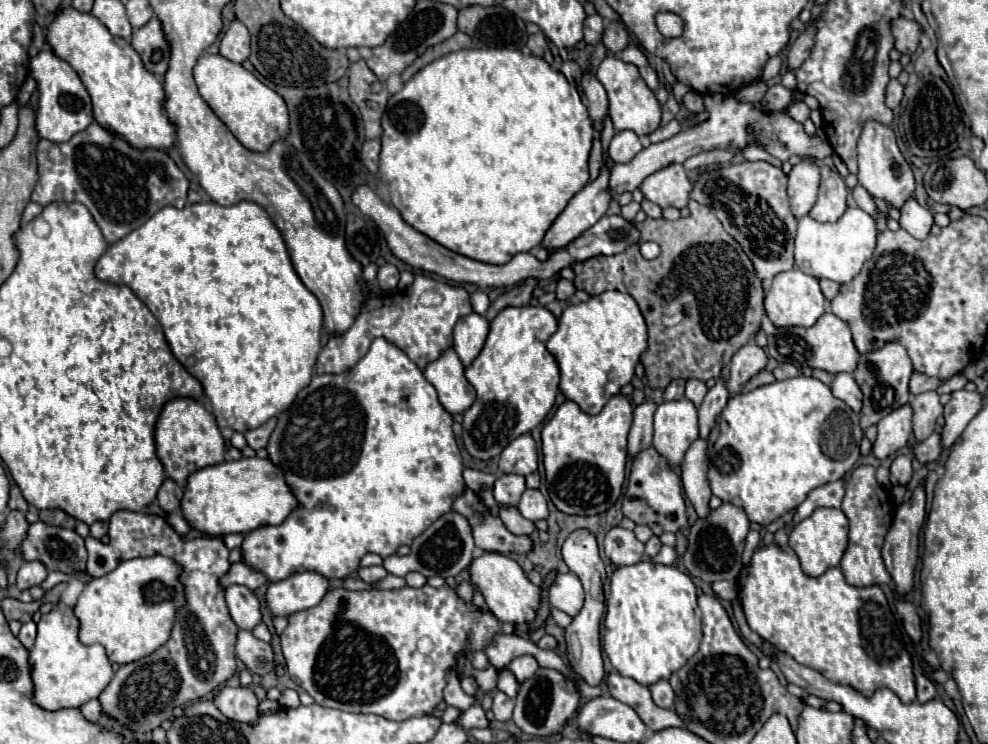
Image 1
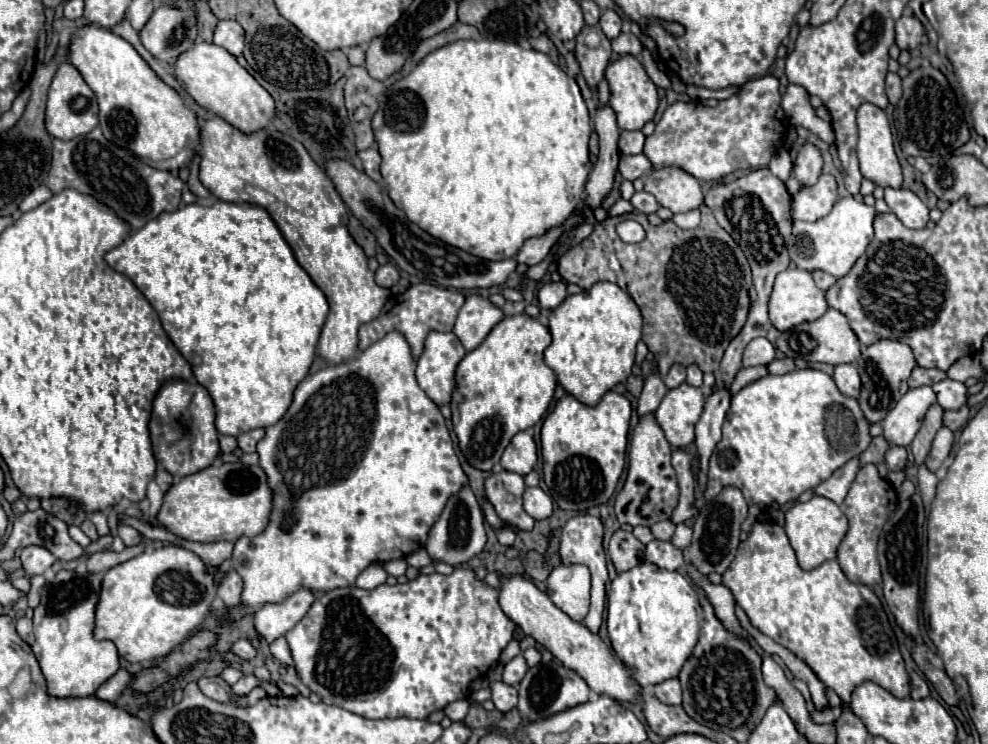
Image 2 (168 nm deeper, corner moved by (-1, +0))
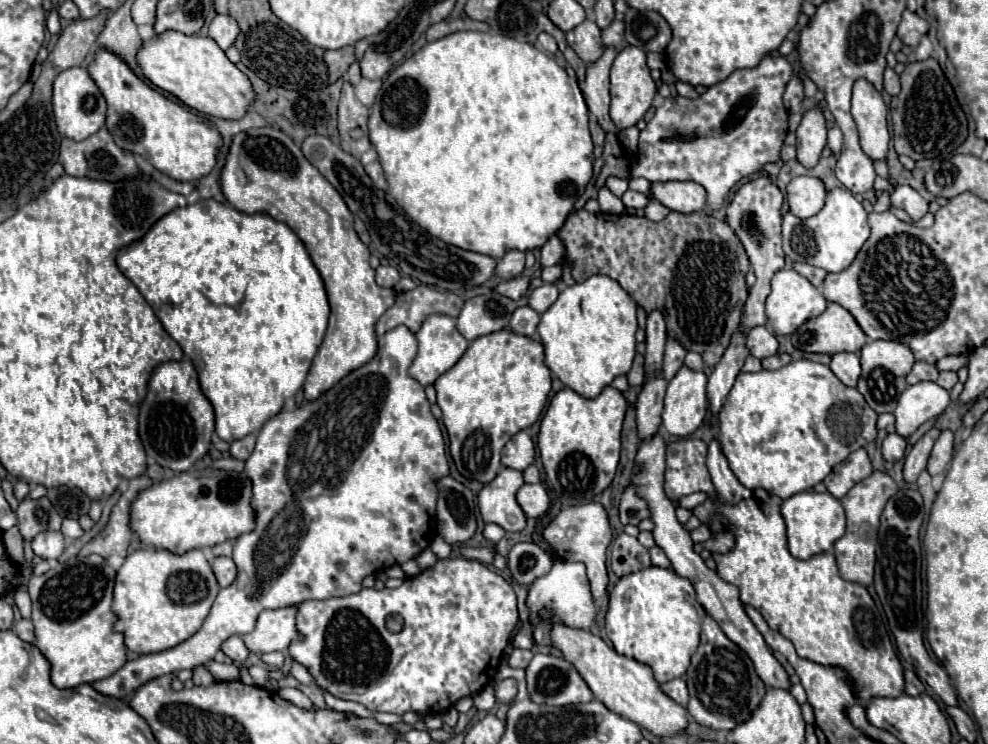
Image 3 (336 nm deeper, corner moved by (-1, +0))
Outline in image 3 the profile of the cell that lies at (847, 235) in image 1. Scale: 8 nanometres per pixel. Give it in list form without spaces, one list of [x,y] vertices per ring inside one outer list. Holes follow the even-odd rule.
[[[846,188],[828,190],[824,208],[816,216],[806,220],[800,220],[790,212],[784,216],[782,222],[784,254],[794,262],[806,262],[824,268],[826,272],[842,272],[852,264],[858,250],[870,236],[870,226],[866,218],[868,218],[866,210],[850,190]]]

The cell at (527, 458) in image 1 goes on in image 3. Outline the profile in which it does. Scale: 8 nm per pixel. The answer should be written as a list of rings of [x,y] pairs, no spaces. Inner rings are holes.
[[[522,430],[514,434],[502,448],[502,464],[514,470],[526,470],[534,462],[534,442]]]

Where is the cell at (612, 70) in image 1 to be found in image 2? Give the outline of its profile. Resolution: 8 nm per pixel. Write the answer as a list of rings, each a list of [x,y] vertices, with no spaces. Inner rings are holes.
[[[628,54],[620,56],[612,64],[608,64],[606,80],[610,84],[610,108],[616,114],[618,126],[622,130],[642,130],[642,126],[646,122],[650,122],[656,114],[658,94],[656,94],[654,82],[648,78],[648,74],[646,74],[644,66],[640,64],[640,60],[636,60],[634,56],[628,56]]]

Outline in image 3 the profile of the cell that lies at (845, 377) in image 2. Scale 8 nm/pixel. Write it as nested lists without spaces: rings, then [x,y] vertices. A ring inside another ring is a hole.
[[[842,352],[834,354],[830,362],[830,370],[846,384],[846,386],[856,386],[858,376],[860,376],[860,360],[856,354]]]

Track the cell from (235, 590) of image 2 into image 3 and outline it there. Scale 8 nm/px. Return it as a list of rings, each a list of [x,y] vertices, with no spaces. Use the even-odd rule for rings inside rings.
[[[216,556],[212,560],[212,570],[218,578],[218,584],[224,588],[224,586],[230,586],[236,578],[236,566],[232,562],[232,558],[226,558],[226,556]]]

